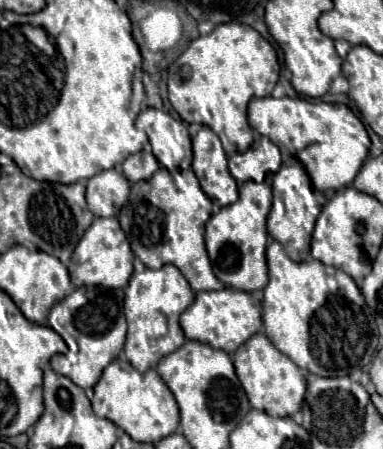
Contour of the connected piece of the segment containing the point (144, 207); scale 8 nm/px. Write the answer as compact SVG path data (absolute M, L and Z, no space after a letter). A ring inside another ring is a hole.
M161 167L147 183L135 183L131 197L119 211L121 229L127 233L135 257L149 267L175 265L193 287L193 291L221 289L205 249L205 221L211 217L211 199L201 191L194 171L168 171ZM169 209L169 213L167 213Z

